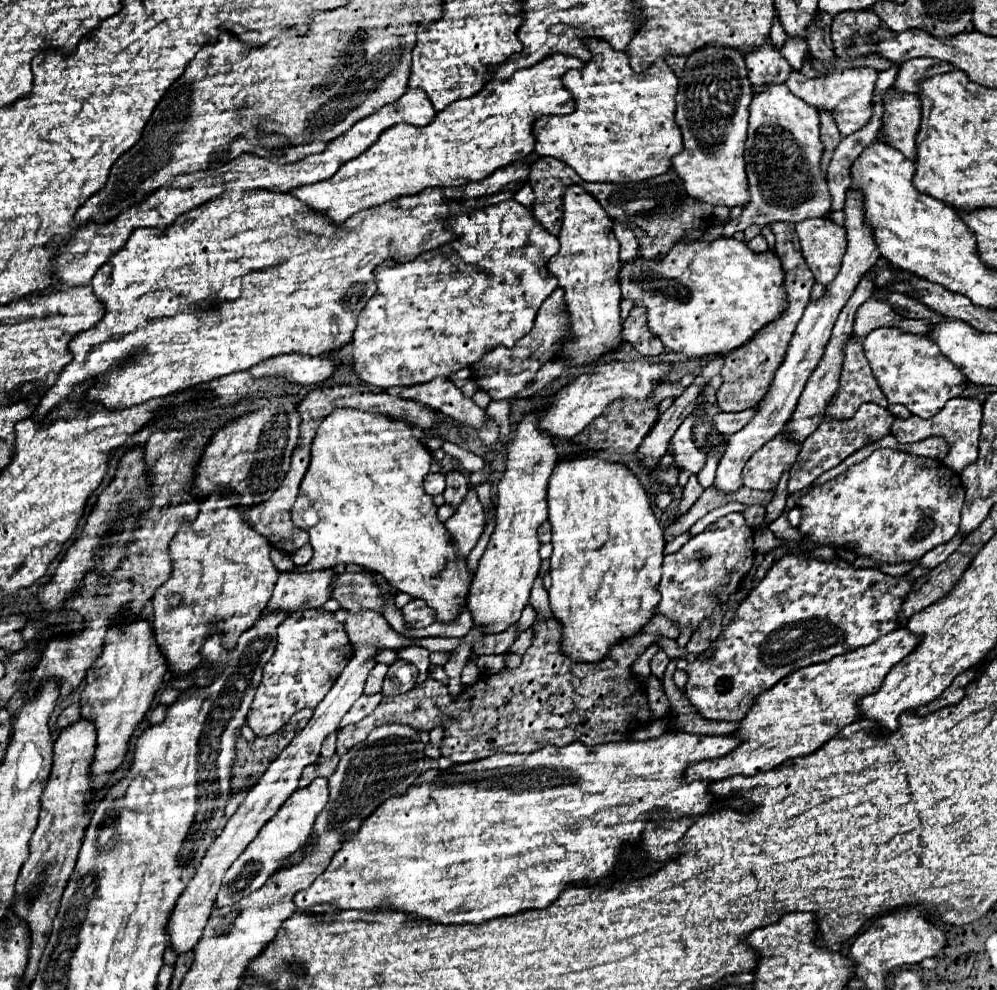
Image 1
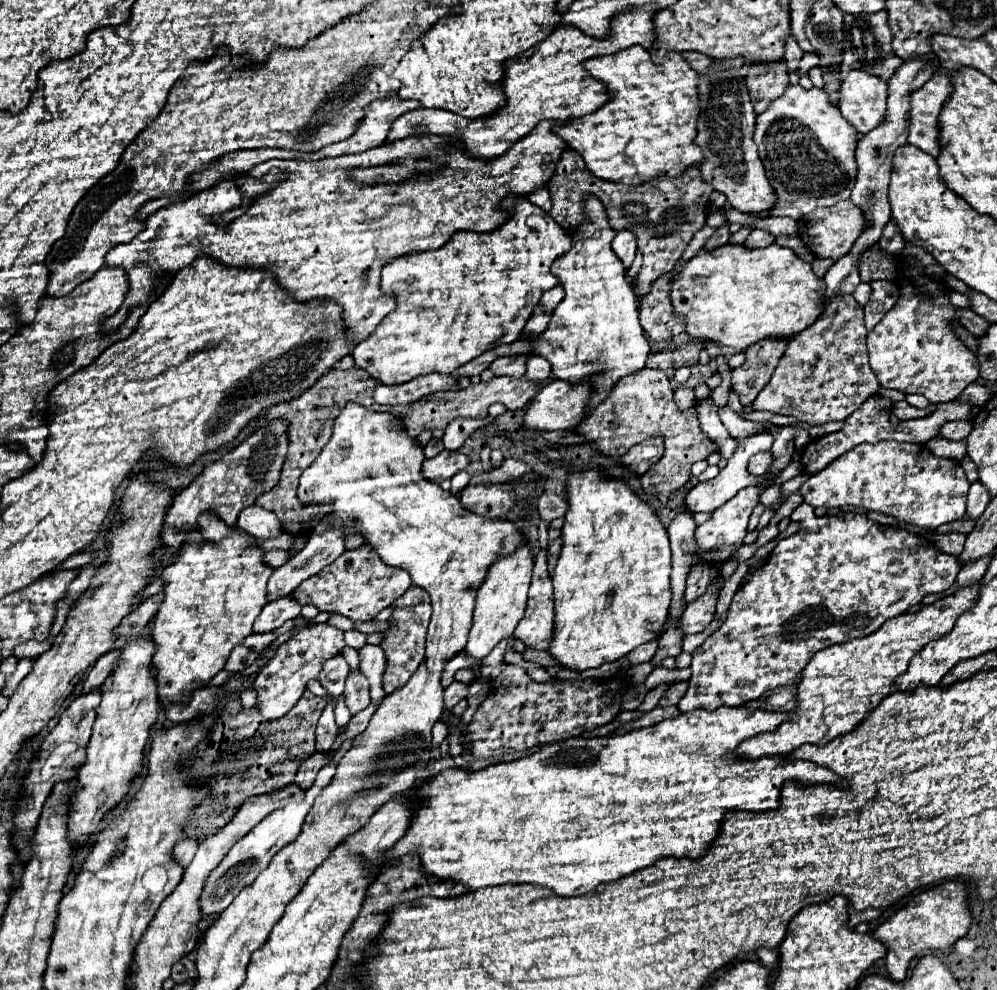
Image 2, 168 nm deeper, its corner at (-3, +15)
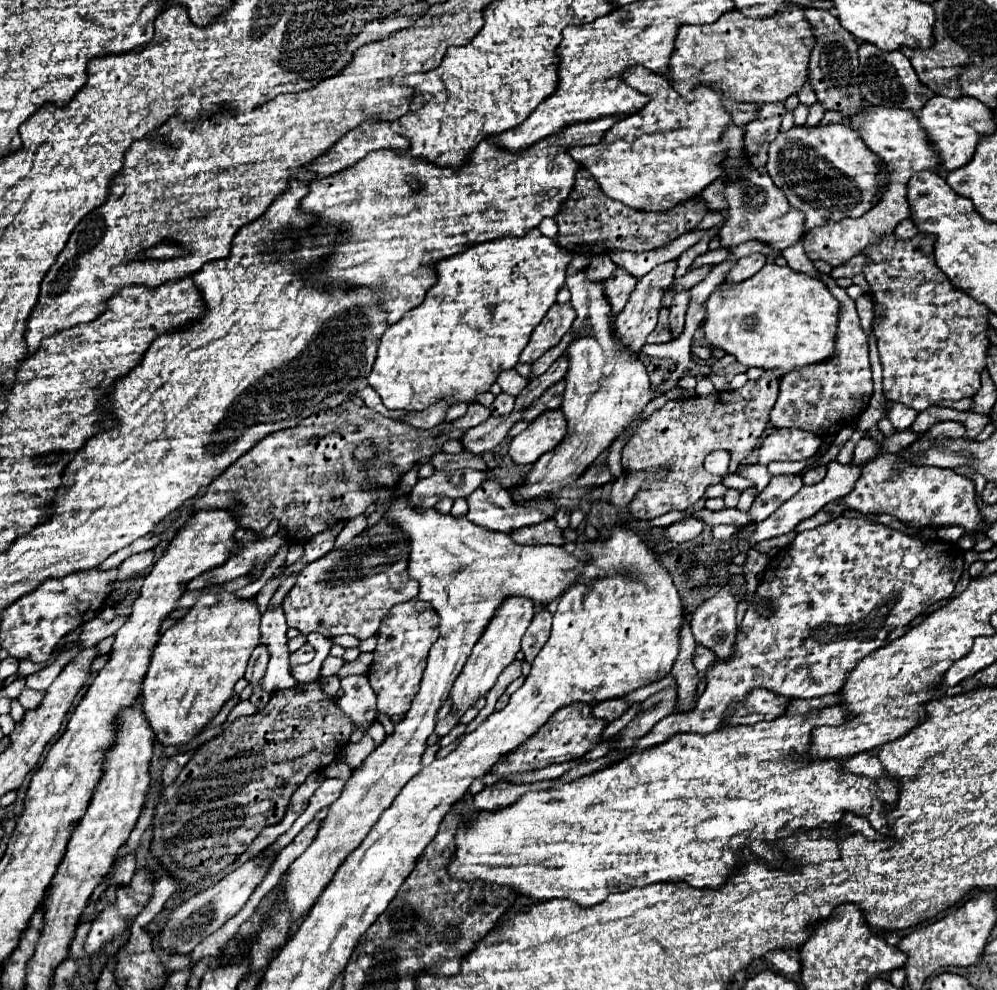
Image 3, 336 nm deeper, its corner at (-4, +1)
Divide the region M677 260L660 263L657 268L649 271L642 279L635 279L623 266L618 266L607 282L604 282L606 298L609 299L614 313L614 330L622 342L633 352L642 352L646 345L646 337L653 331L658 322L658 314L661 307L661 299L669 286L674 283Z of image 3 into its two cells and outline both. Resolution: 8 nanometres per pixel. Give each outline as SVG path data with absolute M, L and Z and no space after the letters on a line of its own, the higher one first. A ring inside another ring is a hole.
M672 260L660 263L657 268L649 271L642 279L638 279L637 286L627 300L625 308L614 317L615 332L633 352L642 352L643 346L646 345L646 337L657 325L661 299L663 299L669 286L674 283L677 262L677 260Z
M618 266L618 270L615 271L607 282L604 282L604 290L606 298L609 299L614 316L617 316L625 308L625 304L635 287L638 280L627 272L623 266Z

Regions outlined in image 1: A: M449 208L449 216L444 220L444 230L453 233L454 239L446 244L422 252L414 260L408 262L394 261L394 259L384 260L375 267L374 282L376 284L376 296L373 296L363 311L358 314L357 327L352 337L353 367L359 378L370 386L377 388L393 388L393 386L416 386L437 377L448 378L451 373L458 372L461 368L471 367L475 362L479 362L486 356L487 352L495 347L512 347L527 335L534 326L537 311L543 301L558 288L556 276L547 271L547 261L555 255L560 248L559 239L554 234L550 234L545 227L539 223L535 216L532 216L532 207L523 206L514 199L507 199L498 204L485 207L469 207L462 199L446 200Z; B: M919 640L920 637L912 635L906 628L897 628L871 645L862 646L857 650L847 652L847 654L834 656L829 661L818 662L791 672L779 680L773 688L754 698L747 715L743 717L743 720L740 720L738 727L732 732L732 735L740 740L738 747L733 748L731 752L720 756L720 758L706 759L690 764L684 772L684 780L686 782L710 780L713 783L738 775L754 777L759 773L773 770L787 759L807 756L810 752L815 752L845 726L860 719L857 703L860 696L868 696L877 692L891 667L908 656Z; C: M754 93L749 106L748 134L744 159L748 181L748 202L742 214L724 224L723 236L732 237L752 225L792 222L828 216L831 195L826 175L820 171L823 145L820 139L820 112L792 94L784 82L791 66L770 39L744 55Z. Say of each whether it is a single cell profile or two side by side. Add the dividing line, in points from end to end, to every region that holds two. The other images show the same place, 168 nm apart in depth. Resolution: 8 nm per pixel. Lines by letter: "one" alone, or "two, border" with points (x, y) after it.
A: one
B: one
C: two, border (783, 83), (769, 83), (760, 91), (754, 93)

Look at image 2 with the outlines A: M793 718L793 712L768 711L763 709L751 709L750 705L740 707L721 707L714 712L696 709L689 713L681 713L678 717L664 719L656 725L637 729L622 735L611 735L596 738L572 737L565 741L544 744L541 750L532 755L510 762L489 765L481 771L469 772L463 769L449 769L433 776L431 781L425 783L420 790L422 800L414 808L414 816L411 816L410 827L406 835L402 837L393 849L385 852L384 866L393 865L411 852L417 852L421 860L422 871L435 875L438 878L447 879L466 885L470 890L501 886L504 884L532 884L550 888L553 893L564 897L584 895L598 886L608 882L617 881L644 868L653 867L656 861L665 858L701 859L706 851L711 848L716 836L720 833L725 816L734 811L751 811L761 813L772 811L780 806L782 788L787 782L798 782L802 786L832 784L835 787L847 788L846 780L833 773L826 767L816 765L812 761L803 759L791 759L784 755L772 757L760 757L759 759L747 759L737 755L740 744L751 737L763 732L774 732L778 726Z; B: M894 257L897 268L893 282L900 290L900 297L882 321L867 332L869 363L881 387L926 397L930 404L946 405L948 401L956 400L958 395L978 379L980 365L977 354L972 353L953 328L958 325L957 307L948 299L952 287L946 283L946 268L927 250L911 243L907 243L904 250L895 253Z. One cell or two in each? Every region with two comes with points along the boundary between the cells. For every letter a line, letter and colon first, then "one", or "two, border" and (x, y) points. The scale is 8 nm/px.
A: one
B: one

